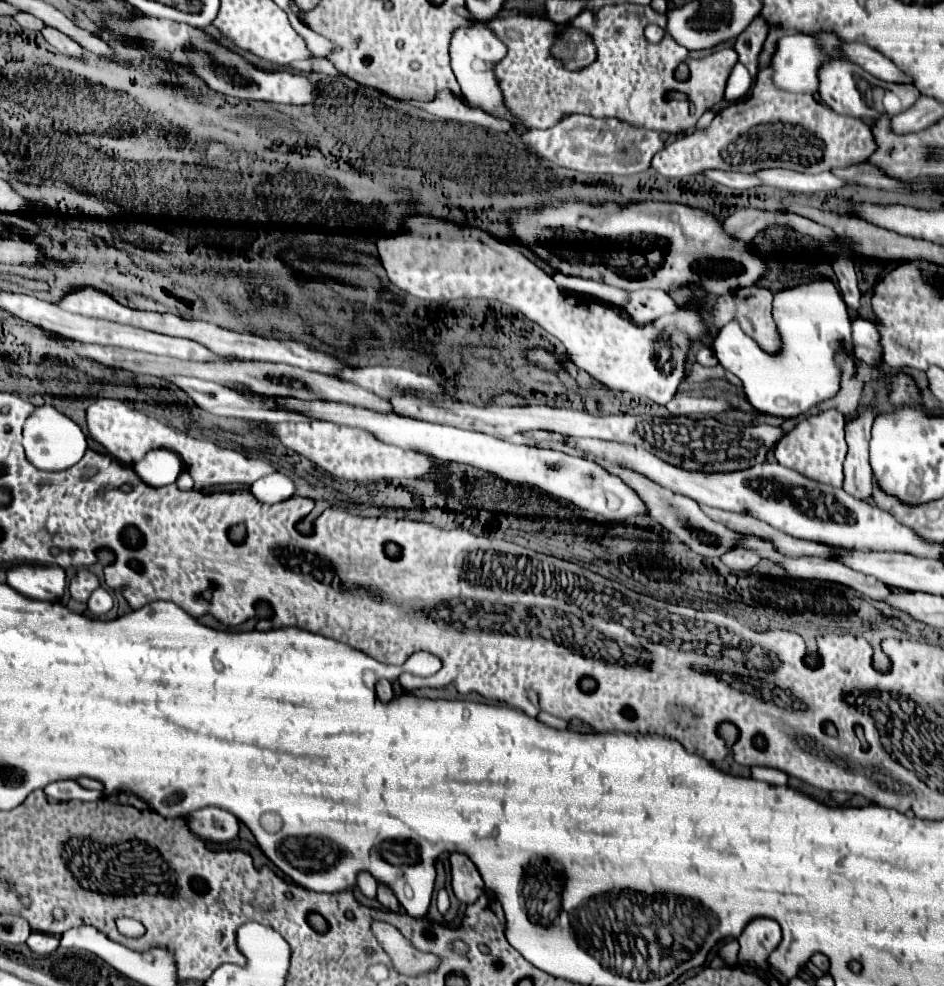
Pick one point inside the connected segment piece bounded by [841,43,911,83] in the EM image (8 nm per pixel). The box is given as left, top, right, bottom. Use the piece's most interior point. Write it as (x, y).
(872, 61)

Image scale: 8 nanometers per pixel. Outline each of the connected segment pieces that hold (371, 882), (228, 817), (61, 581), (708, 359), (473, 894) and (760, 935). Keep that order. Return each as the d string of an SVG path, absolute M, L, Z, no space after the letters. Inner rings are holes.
M361 871L361 873L357 875L357 885L359 885L359 889L361 889L367 897L375 897L377 881L375 881L375 877L373 877L369 871Z
M213 807L213 809L199 809L189 815L189 827L203 837L205 841L213 843L225 843L237 837L239 833L239 821L235 815Z
M17 565L7 571L7 585L37 601L59 601L65 591L65 571L57 565Z
M701 345L701 347L699 347L699 351L697 351L697 363L707 365L707 367L715 367L719 361L717 361L717 357L715 357L715 353L713 353L713 349L711 349L711 347Z
M451 853L451 887L461 903L473 903L483 893L483 879L465 853Z
M755 917L747 923L739 937L739 963L749 963L755 967L763 967L767 963L769 953L781 941L781 927L775 919Z

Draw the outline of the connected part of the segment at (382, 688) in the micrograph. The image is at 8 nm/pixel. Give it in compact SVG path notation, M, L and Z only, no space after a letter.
M381 679L376 685L376 694L381 701L390 701L394 696L392 684L386 679Z

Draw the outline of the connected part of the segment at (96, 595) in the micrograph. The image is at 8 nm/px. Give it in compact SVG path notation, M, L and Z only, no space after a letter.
M103 587L95 589L95 591L91 593L89 601L87 601L89 613L91 613L91 615L97 615L97 617L99 617L99 615L105 615L111 607L113 607L113 599L111 599L111 595L109 595Z

